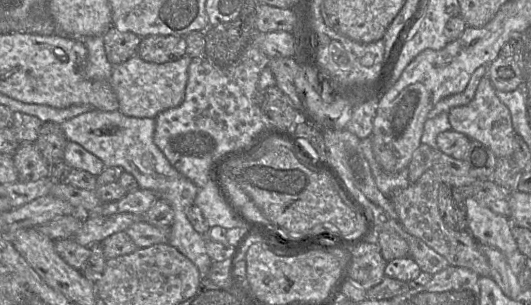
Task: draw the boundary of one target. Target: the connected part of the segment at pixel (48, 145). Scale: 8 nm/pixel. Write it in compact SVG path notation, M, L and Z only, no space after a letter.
M44 122L40 127L34 144L46 162L51 166L64 161L64 151L68 139L61 125L55 122Z

